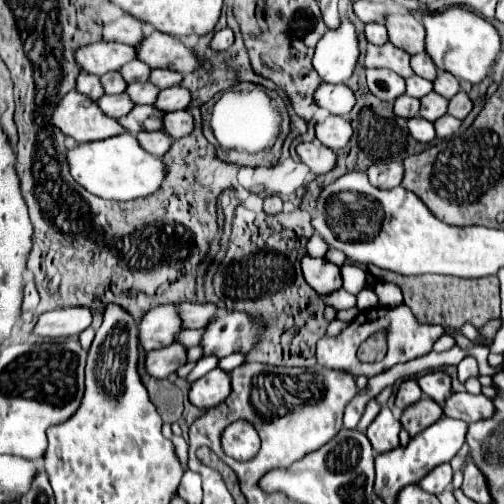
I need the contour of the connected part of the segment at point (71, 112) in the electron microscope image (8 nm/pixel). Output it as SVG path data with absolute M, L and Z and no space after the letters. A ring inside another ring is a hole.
M69 92L57 104L53 124L77 142L95 142L127 132L115 118L107 116L99 104L81 92Z

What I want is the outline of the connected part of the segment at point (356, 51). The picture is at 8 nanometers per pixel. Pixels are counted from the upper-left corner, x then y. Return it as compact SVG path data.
M343 16L341 26L335 30L327 30L319 40L313 64L325 82L339 84L351 78L359 58L361 48L357 40L357 28L347 16Z

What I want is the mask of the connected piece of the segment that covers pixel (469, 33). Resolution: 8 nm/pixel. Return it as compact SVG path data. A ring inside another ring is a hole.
M453 6L439 14L425 16L423 26L427 30L427 54L441 70L447 70L459 80L467 80L471 84L479 84L481 80L493 76L493 64L501 52L501 38L489 20L467 8Z

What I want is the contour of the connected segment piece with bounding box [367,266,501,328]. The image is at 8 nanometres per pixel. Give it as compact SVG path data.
M367 268L371 276L379 282L397 284L403 290L403 302L413 310L419 322L441 324L443 328L455 326L461 328L465 322L473 324L475 328L483 328L487 320L497 320L501 314L501 300L499 300L499 278L477 278L467 280L459 276L399 276L391 270Z

